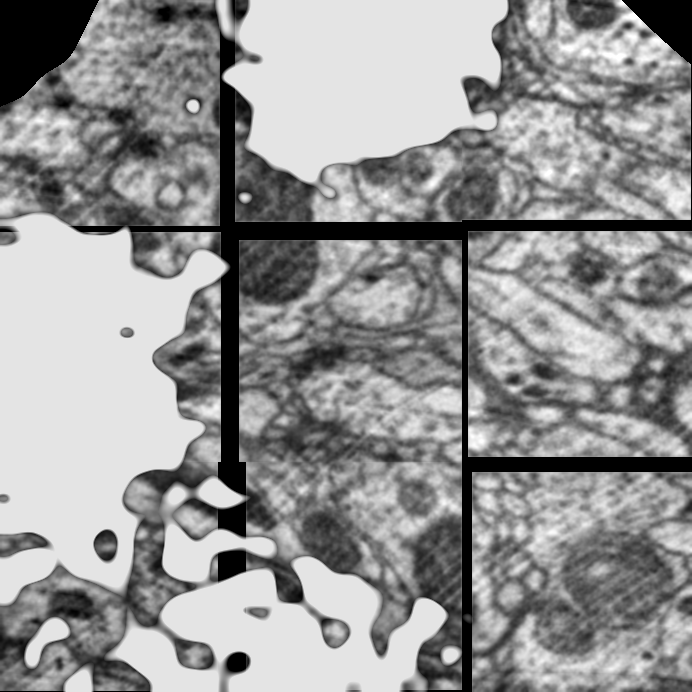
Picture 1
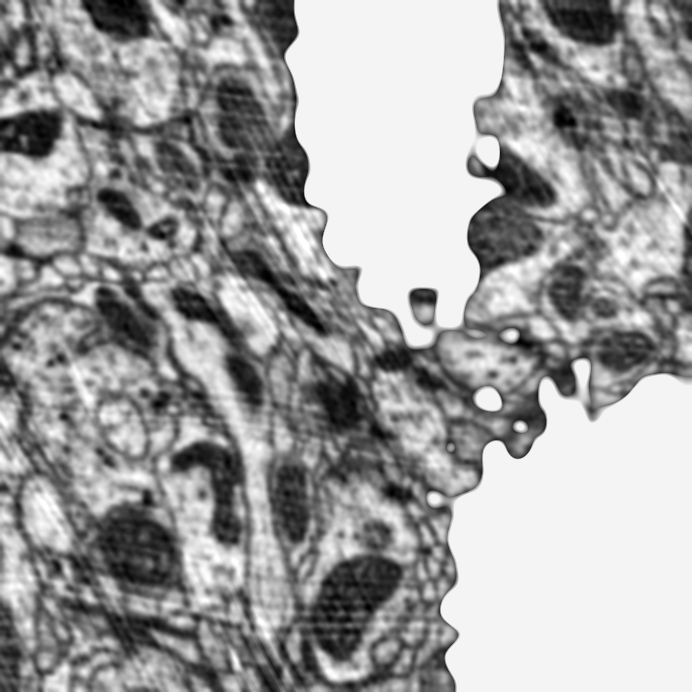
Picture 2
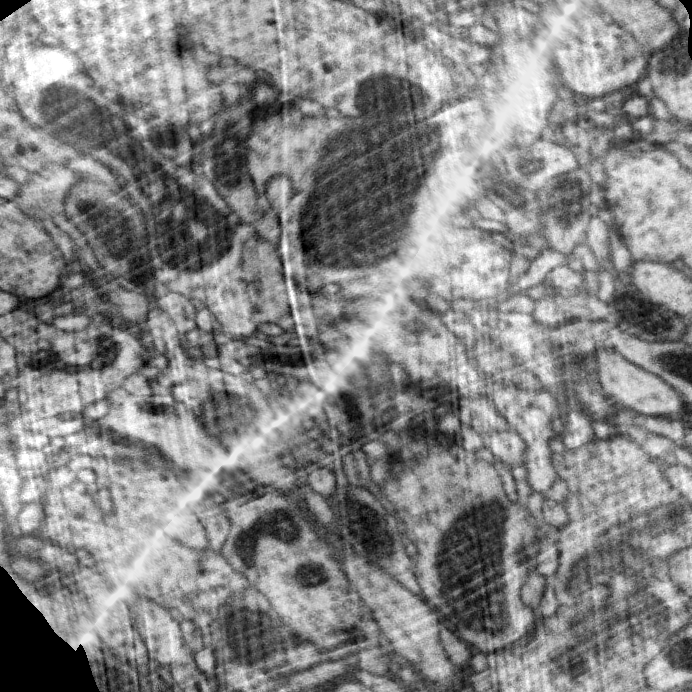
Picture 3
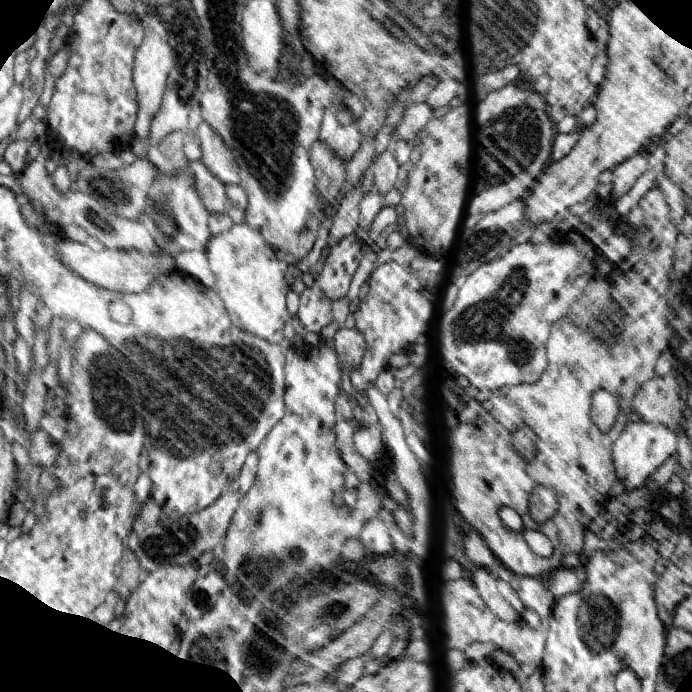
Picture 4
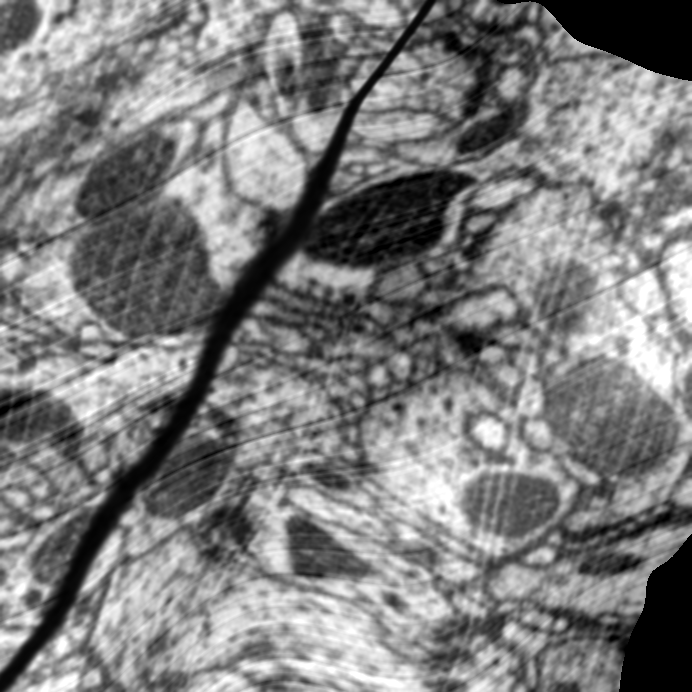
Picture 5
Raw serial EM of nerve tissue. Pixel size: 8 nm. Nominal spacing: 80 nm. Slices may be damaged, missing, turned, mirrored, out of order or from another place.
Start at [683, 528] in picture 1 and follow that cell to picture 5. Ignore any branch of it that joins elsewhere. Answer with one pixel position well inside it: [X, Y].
[644, 292]

